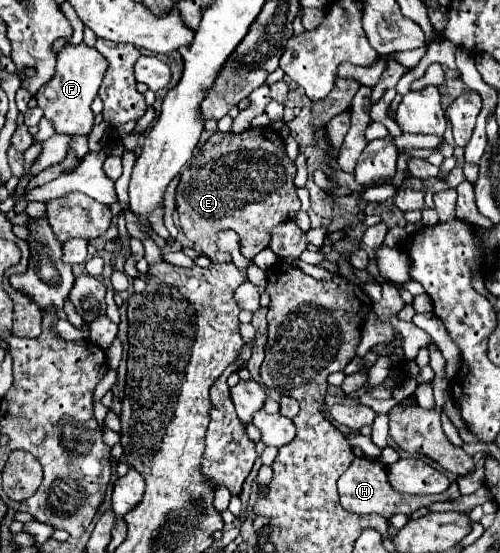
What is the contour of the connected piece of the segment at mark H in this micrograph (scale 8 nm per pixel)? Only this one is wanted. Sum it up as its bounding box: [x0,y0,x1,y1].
[339,456,461,518]

